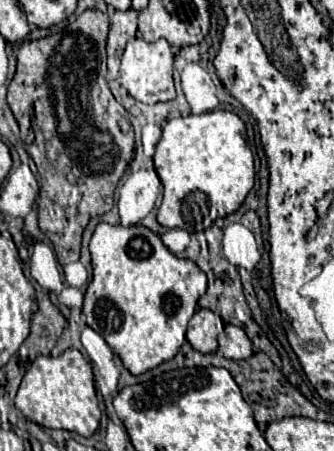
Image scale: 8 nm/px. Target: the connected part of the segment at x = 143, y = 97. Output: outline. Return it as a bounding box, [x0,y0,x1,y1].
[120,39,176,103]

